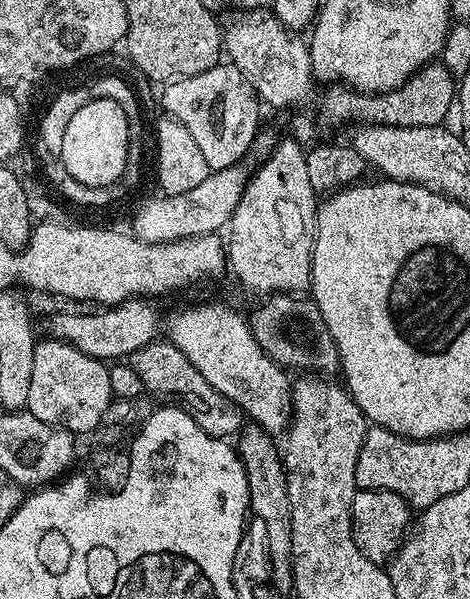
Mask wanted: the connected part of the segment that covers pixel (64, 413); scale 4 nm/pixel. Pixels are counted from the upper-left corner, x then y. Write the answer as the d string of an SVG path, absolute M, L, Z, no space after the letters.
M50 337L40 338L35 344L33 353L33 373L30 378L29 397L26 403L26 410L30 411L33 417L45 421L54 427L63 427L65 430L82 437L83 434L94 432L98 427L105 409L111 404L113 396L109 389L109 367L104 360L94 359L81 349L73 345L63 343L59 339Z

